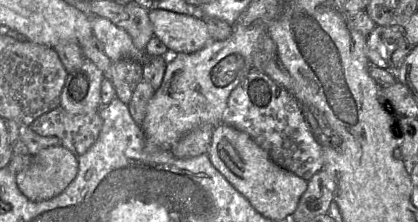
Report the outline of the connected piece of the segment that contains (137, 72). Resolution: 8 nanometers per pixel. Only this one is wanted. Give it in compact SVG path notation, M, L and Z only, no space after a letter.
M131 59L112 62L111 82L116 97L124 104L129 104L137 85L143 80L143 64Z

